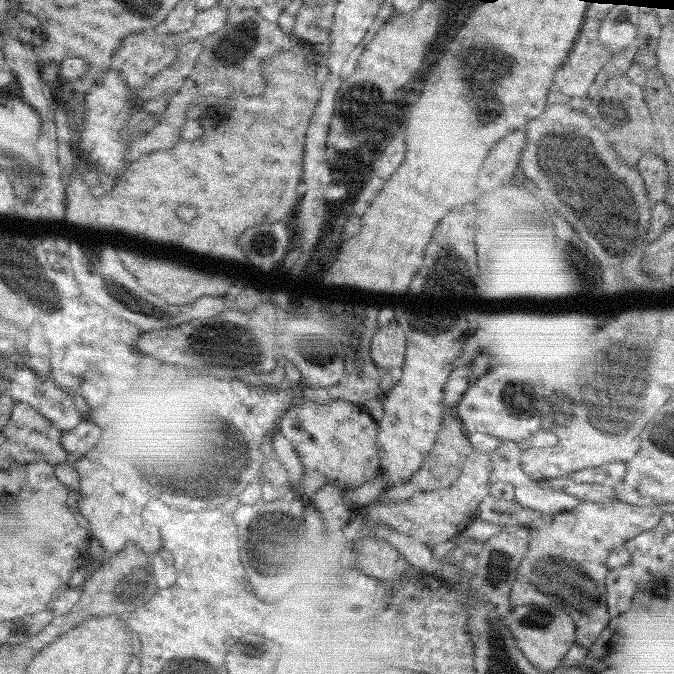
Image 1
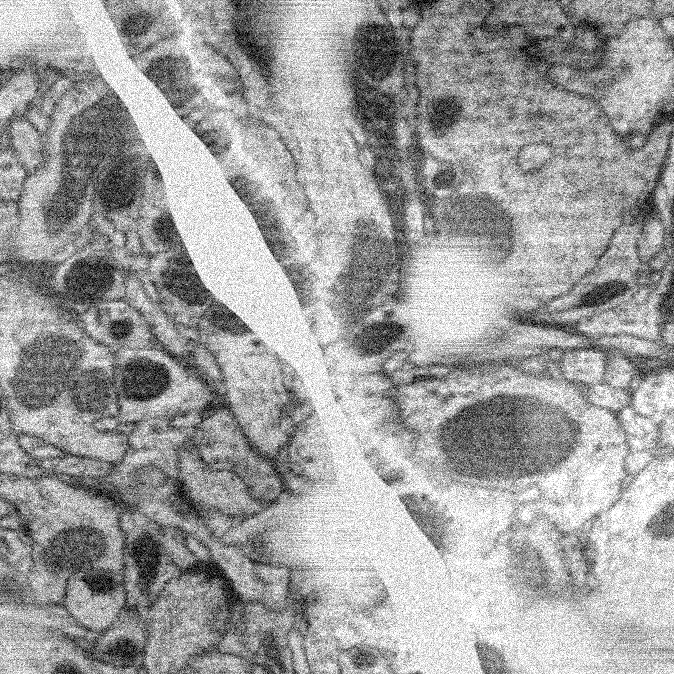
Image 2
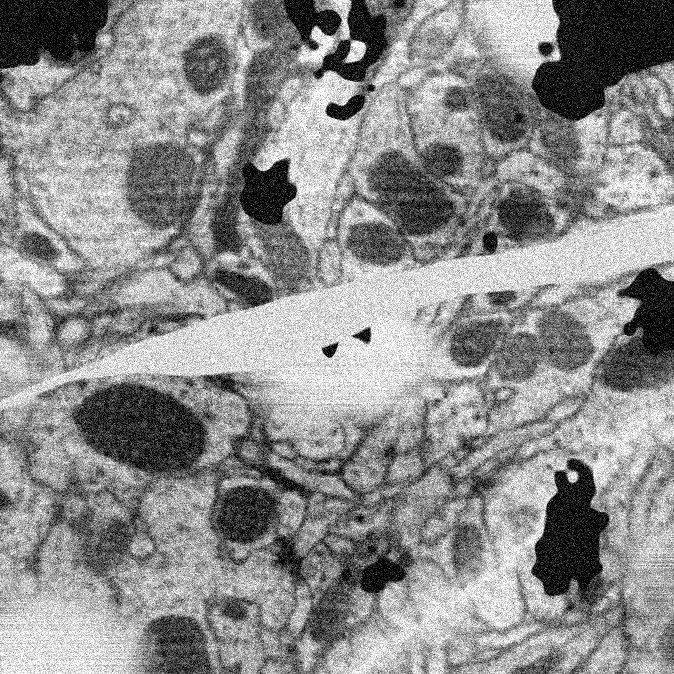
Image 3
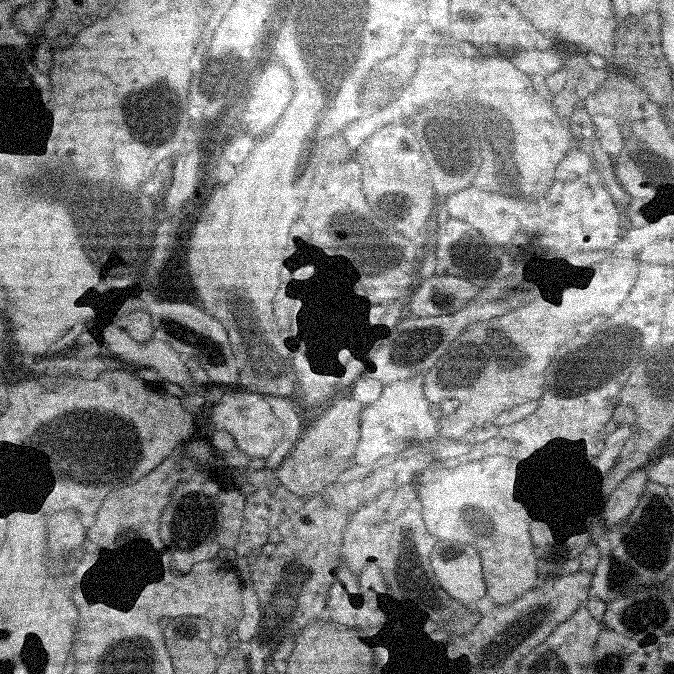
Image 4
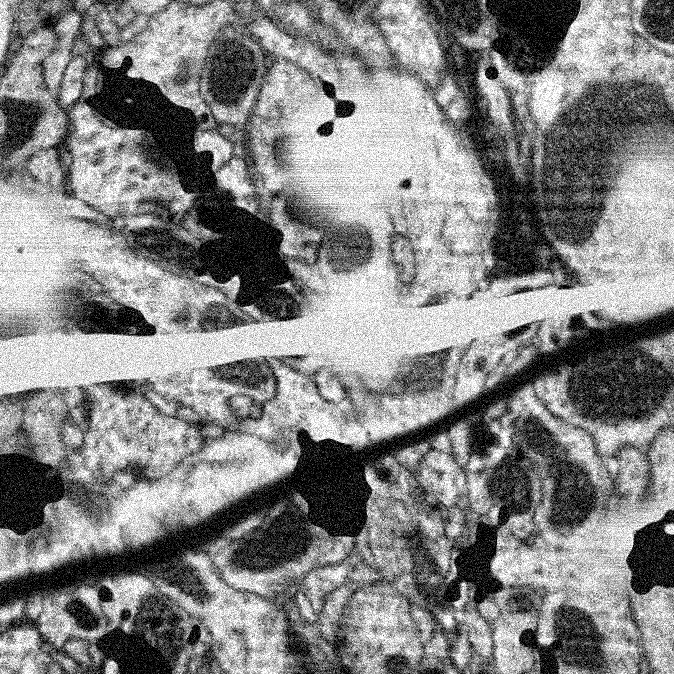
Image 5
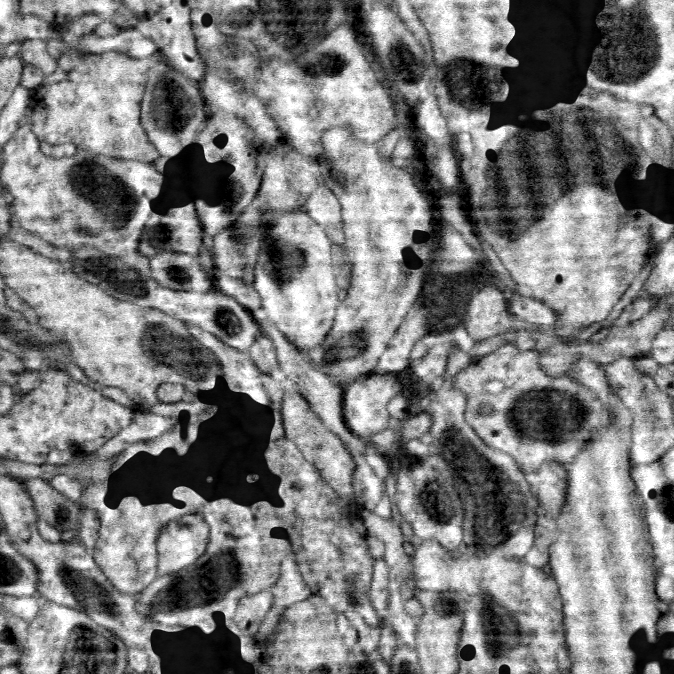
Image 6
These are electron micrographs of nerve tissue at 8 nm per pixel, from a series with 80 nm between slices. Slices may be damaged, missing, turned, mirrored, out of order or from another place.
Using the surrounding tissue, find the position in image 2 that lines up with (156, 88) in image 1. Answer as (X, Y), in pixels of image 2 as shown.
(597, 37)

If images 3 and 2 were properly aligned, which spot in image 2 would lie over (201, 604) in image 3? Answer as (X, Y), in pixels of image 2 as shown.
(394, 657)

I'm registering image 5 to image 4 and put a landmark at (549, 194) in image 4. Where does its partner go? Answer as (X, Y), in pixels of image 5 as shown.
(135, 144)

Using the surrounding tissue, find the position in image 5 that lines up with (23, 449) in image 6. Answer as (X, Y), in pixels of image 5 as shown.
(88, 475)

